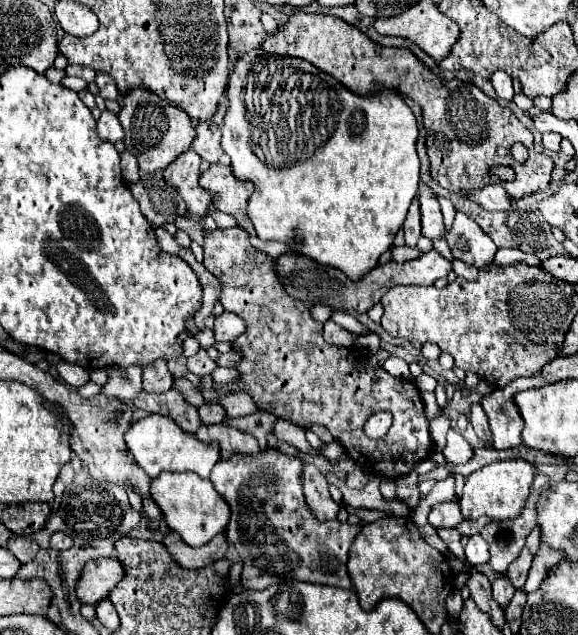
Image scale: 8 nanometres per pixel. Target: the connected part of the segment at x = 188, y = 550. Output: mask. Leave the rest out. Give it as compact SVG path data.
M170 533L162 543L168 547L174 561L178 561L180 565L184 565L188 569L206 567L206 565L214 563L218 557L224 557L224 553L228 549L228 541L224 535L218 535L218 537L214 537L214 541L210 541L210 545L196 547L196 549L186 545L182 541L182 537L178 537L176 533Z

